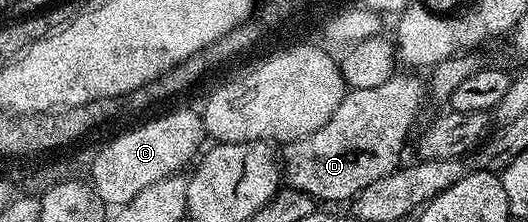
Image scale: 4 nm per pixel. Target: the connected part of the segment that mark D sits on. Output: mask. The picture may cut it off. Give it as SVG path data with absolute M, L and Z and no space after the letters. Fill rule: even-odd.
M394 74L388 78L387 82L382 82L381 86L370 87L368 89L352 88L344 95L343 100L337 106L337 110L333 114L333 118L329 118L329 122L325 122L325 126L321 126L321 130L313 130L313 134L309 134L305 138L297 138L296 140L288 140L281 148L281 172L285 177L286 183L292 188L301 190L305 194L309 194L317 202L323 200L344 200L350 202L354 200L355 195L361 190L365 190L365 186L373 186L373 182L377 182L377 178L385 178L388 174L400 167L403 151L407 148L407 135L411 132L411 127L415 124L415 119L419 116L419 111L423 108L423 92L425 96L425 84L418 80L418 75L407 74L411 76L401 76Z

